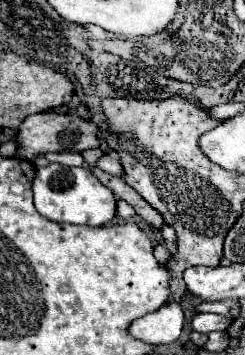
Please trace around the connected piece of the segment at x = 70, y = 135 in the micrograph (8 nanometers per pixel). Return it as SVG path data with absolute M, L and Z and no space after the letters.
M34 113L28 115L16 133L16 159L26 159L30 163L36 161L36 157L46 153L62 153L62 151L76 151L82 153L86 149L98 147L98 127L82 117L76 115L62 115L62 113Z

